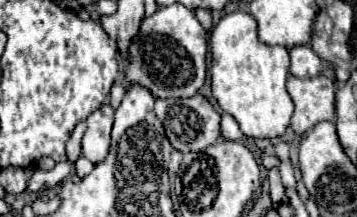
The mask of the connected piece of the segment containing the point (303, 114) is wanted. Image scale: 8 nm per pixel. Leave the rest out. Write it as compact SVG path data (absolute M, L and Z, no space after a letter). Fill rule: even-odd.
M289 75L287 91L295 103L291 127L297 135L305 135L319 121L335 121L335 83L325 75L313 79L297 79Z

